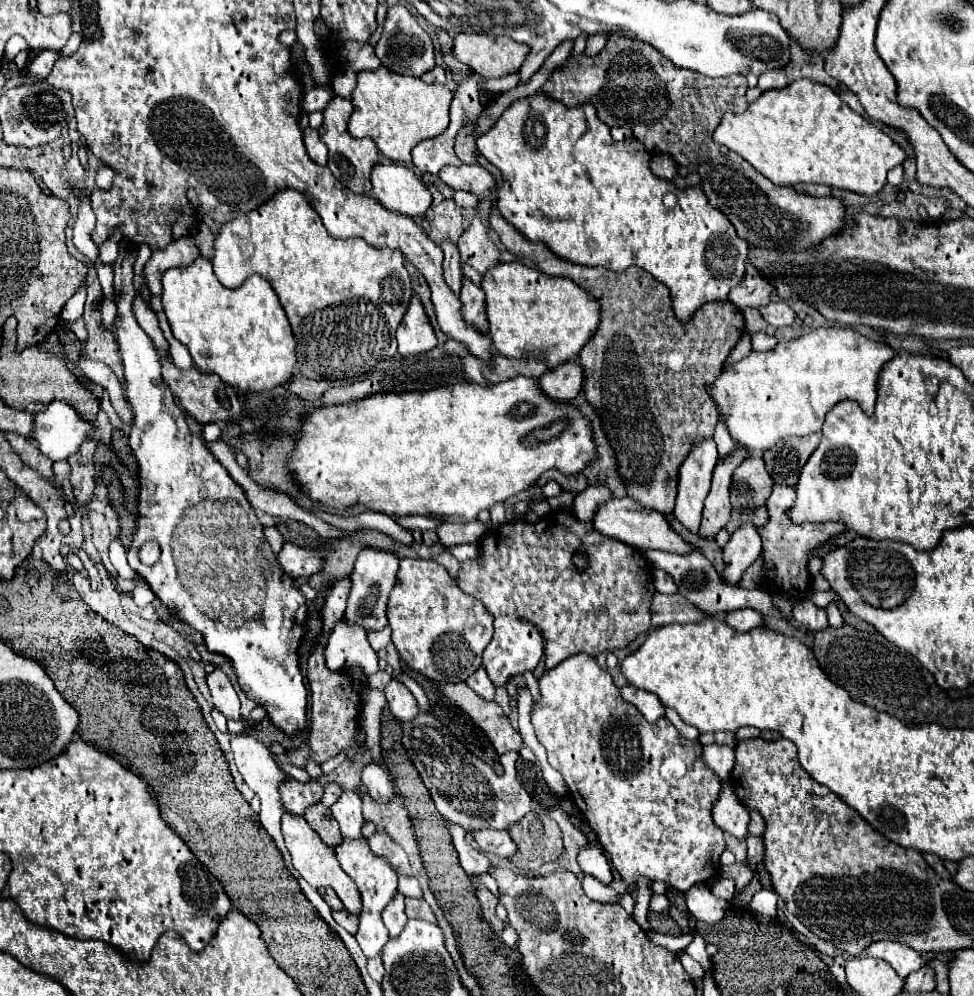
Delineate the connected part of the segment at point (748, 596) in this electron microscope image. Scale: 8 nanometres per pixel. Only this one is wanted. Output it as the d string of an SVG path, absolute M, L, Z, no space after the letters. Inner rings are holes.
M648 550L644 552L644 556L652 562L652 566L656 568L662 568L666 570L672 578L674 578L674 584L678 586L678 594L682 594L688 602L692 602L696 608L700 608L702 612L710 614L710 616L716 616L716 614L724 614L724 612L732 612L732 610L738 610L738 608L754 608L758 610L760 614L766 614L766 616L778 616L780 618L780 612L774 608L772 604L772 598L768 596L762 590L755 588L753 590L744 590L736 584L730 584L726 582L716 570L714 566L710 564L710 560L702 554L702 552L692 552L688 556L678 556L678 554L670 554L670 552L660 552L660 550Z

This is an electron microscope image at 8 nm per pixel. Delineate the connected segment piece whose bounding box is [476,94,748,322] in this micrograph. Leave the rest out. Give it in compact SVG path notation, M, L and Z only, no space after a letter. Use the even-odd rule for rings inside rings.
M546 94L522 98L512 102L486 134L478 136L478 144L480 154L500 168L504 176L504 184L498 190L498 208L520 234L532 242L544 242L556 256L574 264L604 266L614 272L622 272L628 266L644 268L670 288L674 312L680 322L688 322L696 308L706 302L724 302L728 290L742 280L748 244L738 238L728 218L708 204L702 186L678 190L674 182L652 174L650 154L642 142L636 138L624 142L612 140L610 126L596 118L596 108L588 104L568 108ZM668 190L678 194L674 210L662 204L662 196Z

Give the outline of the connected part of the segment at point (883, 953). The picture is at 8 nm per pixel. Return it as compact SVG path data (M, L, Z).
M890 940L872 942L866 948L866 954L872 958L886 960L902 980L908 978L912 972L920 970L920 966L924 966L922 954L916 954L916 950L912 950L910 946L904 946L902 942L890 942Z

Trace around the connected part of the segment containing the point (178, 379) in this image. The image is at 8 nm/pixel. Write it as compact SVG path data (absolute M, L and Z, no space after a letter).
M162 360L162 378L170 386L172 394L178 396L178 400L186 408L186 412L202 426L204 424L212 424L212 422L234 420L242 412L242 404L240 404L238 392L230 384L222 382L220 376L216 376L216 374L204 374L204 372L200 372L196 368L180 372L178 368L170 366L170 360Z

